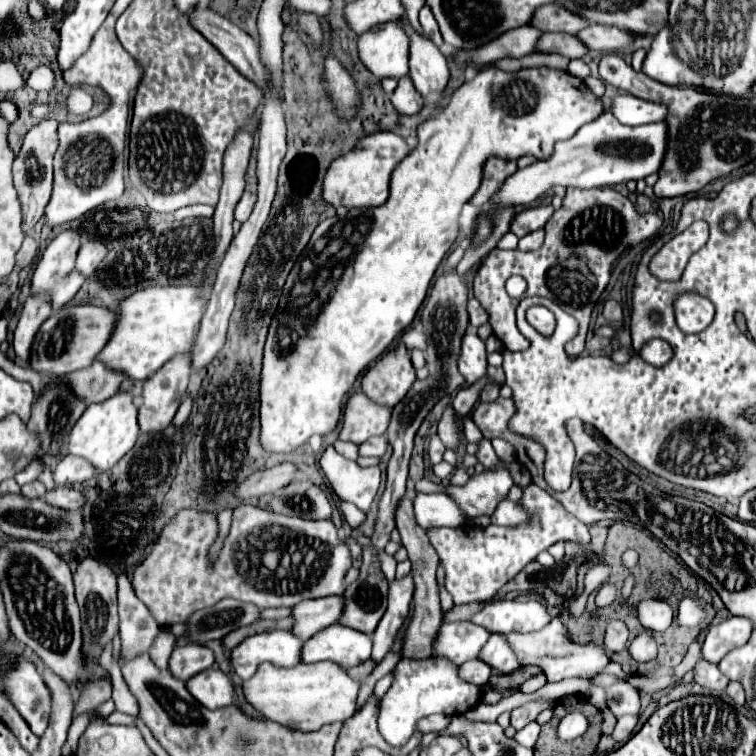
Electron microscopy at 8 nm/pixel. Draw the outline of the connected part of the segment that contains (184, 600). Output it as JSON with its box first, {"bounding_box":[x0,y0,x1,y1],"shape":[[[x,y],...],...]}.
{"bounding_box":[133,504,353,626],"shape":[[[241,504],[233,510],[231,532],[225,540],[225,546],[215,562],[209,566],[205,562],[205,550],[217,538],[217,520],[213,514],[197,512],[197,510],[181,510],[163,530],[159,542],[153,544],[151,554],[145,558],[141,566],[133,572],[133,590],[137,598],[149,608],[149,612],[161,622],[161,626],[185,624],[191,614],[197,610],[215,606],[223,598],[235,598],[241,602],[253,602],[261,608],[273,606],[295,606],[309,598],[321,598],[329,594],[345,592],[345,574],[353,566],[351,552],[347,544],[337,536],[337,528],[331,520],[305,520],[291,518],[283,514],[275,514],[271,510],[263,510],[259,506]]]}

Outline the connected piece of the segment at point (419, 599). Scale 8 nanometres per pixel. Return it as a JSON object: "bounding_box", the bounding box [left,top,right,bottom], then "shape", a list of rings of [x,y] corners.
{"bounding_box":[397,498,443,658],"shape":[[[403,498],[401,506],[397,510],[397,530],[401,534],[401,542],[409,552],[409,560],[413,564],[411,576],[415,582],[415,614],[411,618],[411,624],[407,628],[405,634],[405,644],[403,644],[403,656],[405,658],[429,658],[433,656],[433,644],[437,640],[439,628],[443,624],[443,612],[439,606],[439,584],[437,584],[437,566],[439,566],[439,558],[435,548],[429,544],[429,538],[425,534],[425,530],[415,522],[415,514],[413,514],[413,504],[411,500]]]}

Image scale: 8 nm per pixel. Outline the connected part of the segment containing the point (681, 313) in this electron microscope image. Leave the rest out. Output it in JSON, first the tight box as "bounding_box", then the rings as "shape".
{"bounding_box":[673,292,715,334],"shape":[[[695,292],[677,294],[673,308],[675,308],[677,326],[689,334],[705,330],[705,326],[709,326],[715,316],[715,306],[709,302],[709,298],[701,294],[697,296]]]}

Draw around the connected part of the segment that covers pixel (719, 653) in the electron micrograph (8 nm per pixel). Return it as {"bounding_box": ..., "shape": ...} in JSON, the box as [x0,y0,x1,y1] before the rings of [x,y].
{"bounding_box":[703,616,753,662],"shape":[[[731,616],[725,622],[711,626],[703,642],[703,658],[709,662],[719,662],[727,652],[743,646],[753,632],[753,622],[745,616]]]}

